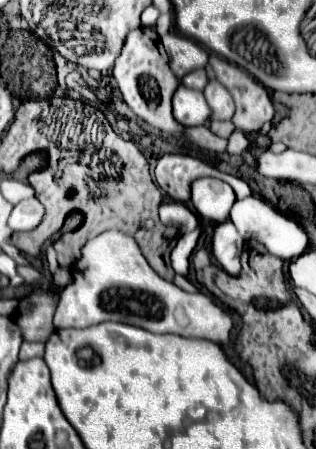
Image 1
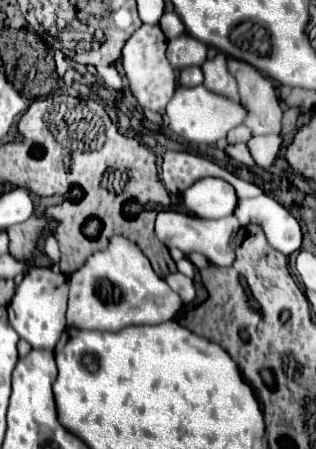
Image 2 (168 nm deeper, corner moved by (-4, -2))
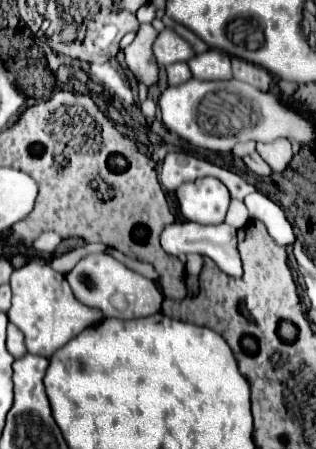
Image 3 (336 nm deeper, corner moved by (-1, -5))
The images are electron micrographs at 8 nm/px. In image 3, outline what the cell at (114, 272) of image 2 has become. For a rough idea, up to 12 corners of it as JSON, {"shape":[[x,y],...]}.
{"shape":[[105,253],[83,257],[67,281],[105,317],[161,311],[147,277]]}

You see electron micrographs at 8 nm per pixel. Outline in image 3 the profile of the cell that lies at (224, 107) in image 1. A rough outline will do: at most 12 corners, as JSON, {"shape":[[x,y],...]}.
{"shape":[[209,49],[187,61],[195,79],[231,77],[231,57]]}

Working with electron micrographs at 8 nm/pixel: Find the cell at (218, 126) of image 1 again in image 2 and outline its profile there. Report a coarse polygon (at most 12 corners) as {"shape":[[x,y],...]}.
{"shape":[[246,126],[228,132],[228,142],[248,142],[252,132]]}

